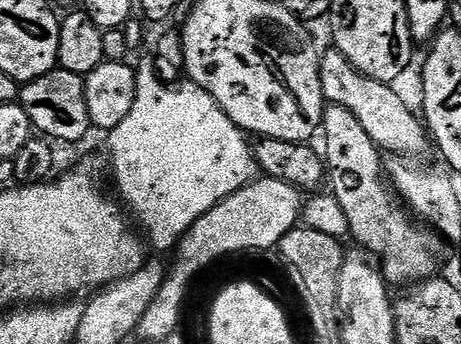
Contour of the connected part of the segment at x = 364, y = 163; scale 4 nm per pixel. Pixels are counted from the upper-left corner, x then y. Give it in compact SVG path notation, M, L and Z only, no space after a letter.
M329 105L324 111L322 138L323 134L322 154L326 159L326 178L330 186L332 182L330 193L333 198L338 200L348 221L347 233L350 238L352 234L353 240L356 241L353 243L371 255L373 259L379 260L378 265L383 273L384 281L389 284L404 281L407 283L409 280L423 280L433 277L437 273L436 265L440 262L441 239L431 229L417 224L403 201L394 193L393 187L386 181L386 166L384 170L383 164L380 163L381 151L370 140L370 136L366 136L366 132L362 128L362 124L358 124L354 112L341 106Z

